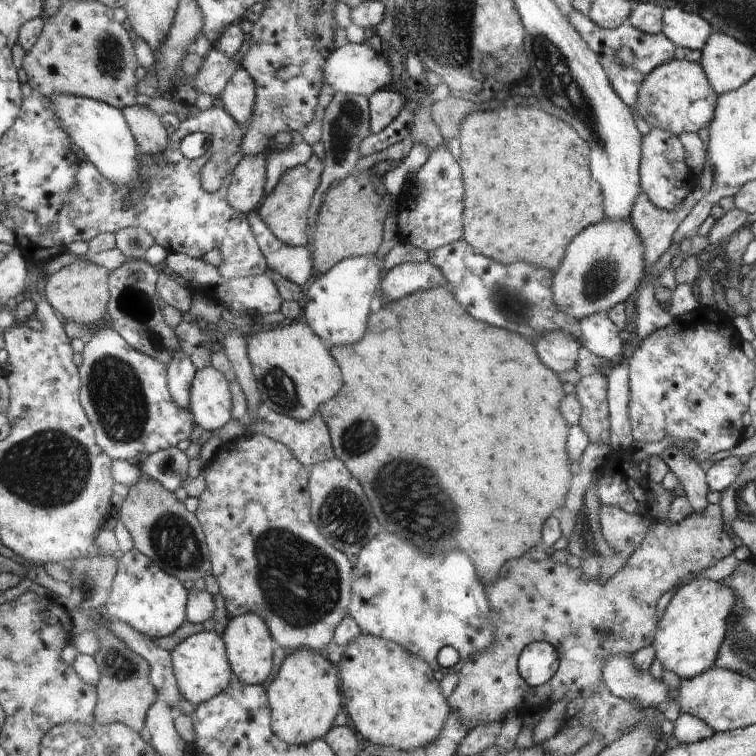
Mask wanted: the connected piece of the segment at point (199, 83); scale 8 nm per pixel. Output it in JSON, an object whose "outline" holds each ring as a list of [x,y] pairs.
{"outline":[[[214,45],[205,59],[202,70],[193,82],[202,94],[218,97],[228,79],[233,76],[238,67],[242,67],[242,64],[234,64],[232,57],[222,54]]]}

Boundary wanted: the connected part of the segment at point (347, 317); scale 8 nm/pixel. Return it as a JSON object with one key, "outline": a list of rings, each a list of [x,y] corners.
{"outline":[[[376,255],[348,257],[309,286],[302,313],[308,326],[316,334],[322,334],[324,340],[332,342],[332,347],[354,344],[368,332],[368,320],[372,316],[370,302],[381,286],[383,262],[384,258]]]}

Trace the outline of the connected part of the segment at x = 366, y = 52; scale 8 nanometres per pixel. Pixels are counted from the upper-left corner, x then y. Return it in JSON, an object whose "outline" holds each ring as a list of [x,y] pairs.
{"outline":[[[350,41],[334,50],[325,66],[325,82],[335,92],[343,92],[351,95],[364,95],[369,97],[377,90],[390,86],[392,71],[389,69],[389,61],[386,51],[379,53],[366,43],[351,43]]]}

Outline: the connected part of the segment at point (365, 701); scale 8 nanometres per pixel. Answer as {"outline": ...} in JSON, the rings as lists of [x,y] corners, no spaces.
{"outline":[[[360,633],[353,641],[343,646],[342,658],[338,665],[349,722],[372,744],[409,751],[429,745],[429,742],[439,736],[449,718],[451,706],[448,706],[449,701],[442,696],[440,686],[432,676],[431,666],[425,659],[412,654],[398,643]]]}

